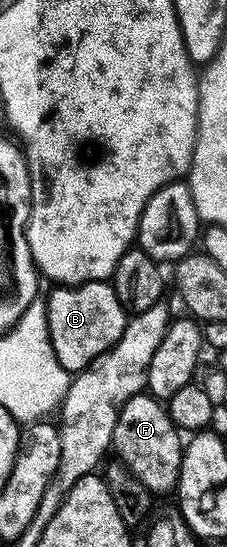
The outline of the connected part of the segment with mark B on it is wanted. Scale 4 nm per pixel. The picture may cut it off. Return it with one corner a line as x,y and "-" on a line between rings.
104,279
92,280
86,284
57,286
52,290
54,292
48,293
46,301
51,346
55,350
55,358
59,358
59,362
65,367
66,372
76,374
82,372
91,362
95,362
95,358
99,358
99,354
103,354
109,348
117,345
127,323
127,313
119,302
112,283
106,282

